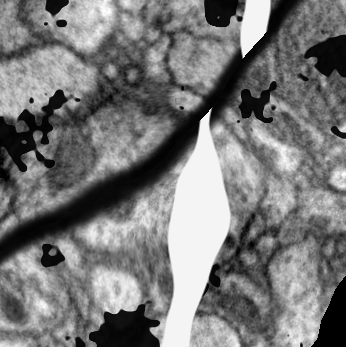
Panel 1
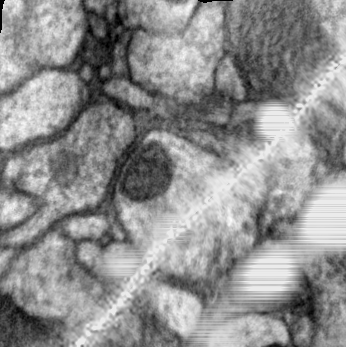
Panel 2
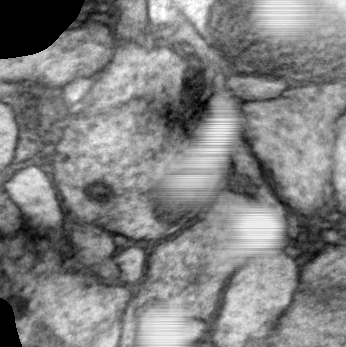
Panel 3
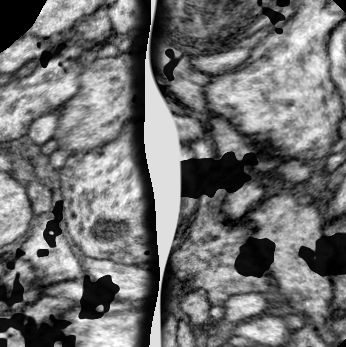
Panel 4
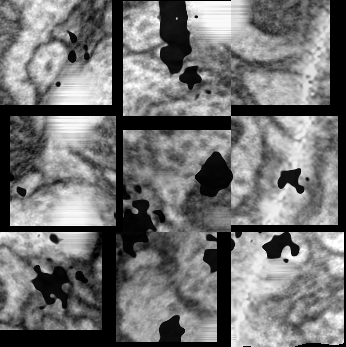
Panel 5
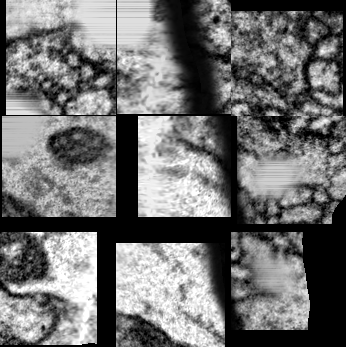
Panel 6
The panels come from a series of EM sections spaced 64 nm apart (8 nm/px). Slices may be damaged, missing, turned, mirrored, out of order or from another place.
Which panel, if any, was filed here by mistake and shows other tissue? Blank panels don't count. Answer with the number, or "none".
6

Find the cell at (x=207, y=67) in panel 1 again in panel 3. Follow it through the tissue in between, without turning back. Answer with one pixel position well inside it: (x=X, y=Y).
(x=289, y=140)

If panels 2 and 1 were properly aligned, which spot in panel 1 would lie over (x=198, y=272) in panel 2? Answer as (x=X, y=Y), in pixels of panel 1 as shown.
(x=135, y=247)

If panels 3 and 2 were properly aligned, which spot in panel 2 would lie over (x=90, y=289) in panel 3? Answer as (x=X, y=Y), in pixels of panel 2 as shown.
(x=65, y=273)

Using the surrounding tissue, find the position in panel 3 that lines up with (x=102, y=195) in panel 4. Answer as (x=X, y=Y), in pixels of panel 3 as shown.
(x=107, y=163)

